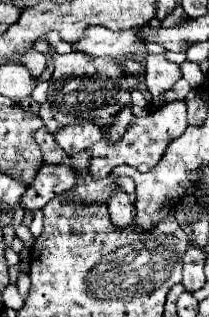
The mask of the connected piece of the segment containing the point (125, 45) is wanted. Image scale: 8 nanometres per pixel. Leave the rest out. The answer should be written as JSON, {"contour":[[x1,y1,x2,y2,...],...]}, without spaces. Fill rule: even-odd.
{"contour":[[90,25,84,35,76,41,76,51,84,51,92,57,112,57,120,59,126,55,144,57,146,47,136,39,136,31,110,31,106,27]]}

